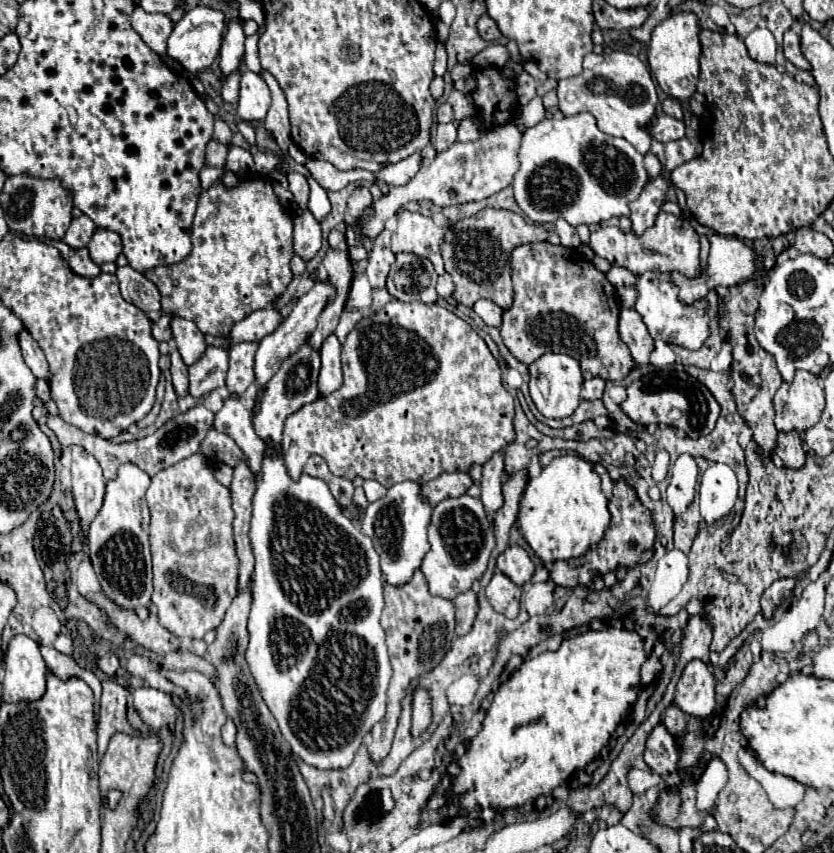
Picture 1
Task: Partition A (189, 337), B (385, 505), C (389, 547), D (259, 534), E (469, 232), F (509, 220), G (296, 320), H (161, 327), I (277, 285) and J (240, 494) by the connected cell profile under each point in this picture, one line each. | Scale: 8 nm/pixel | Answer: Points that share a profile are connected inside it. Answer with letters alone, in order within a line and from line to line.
A
B C
D
E F
G
H
I
J

